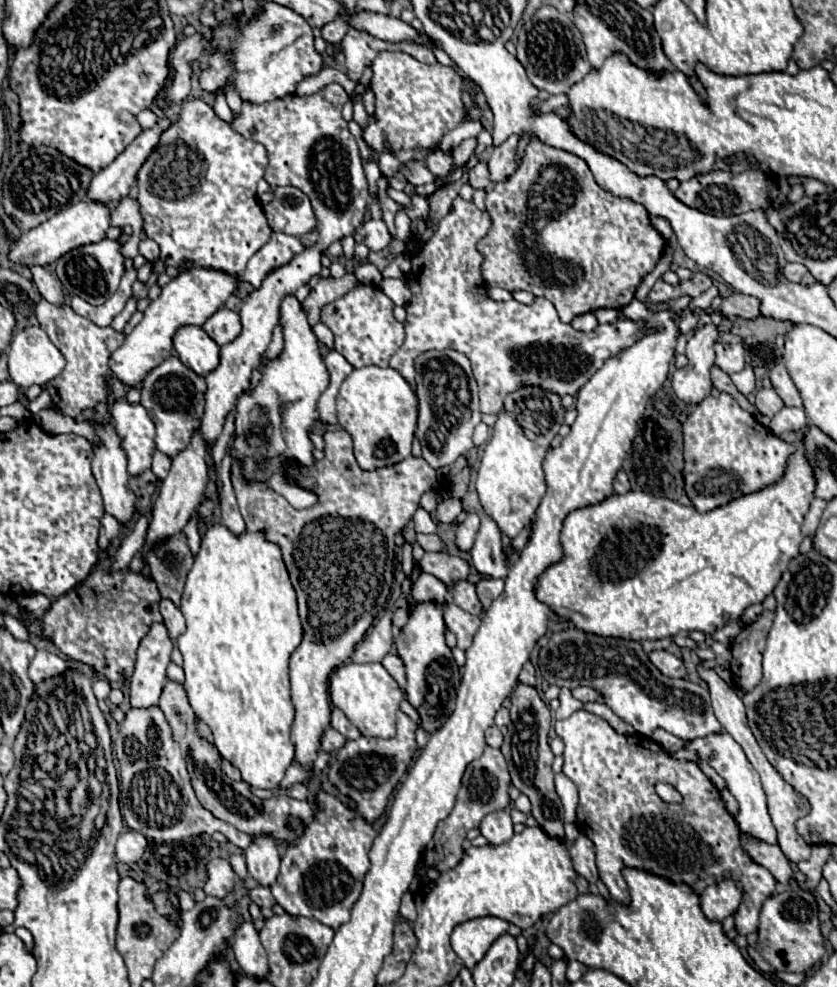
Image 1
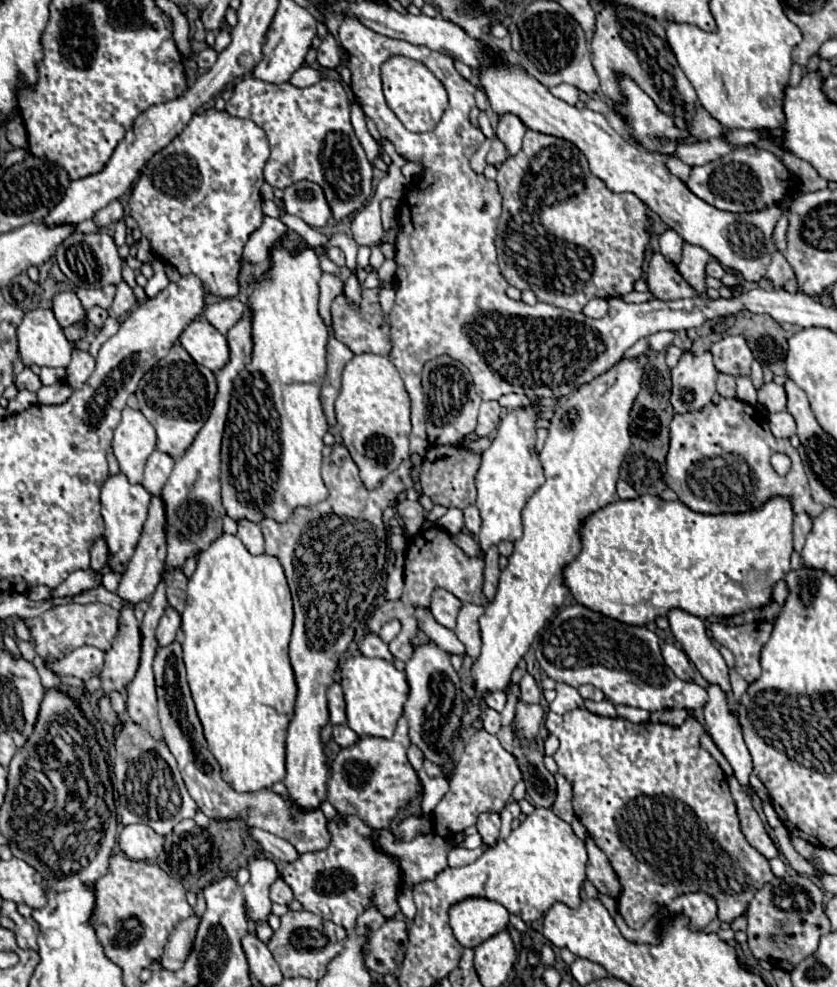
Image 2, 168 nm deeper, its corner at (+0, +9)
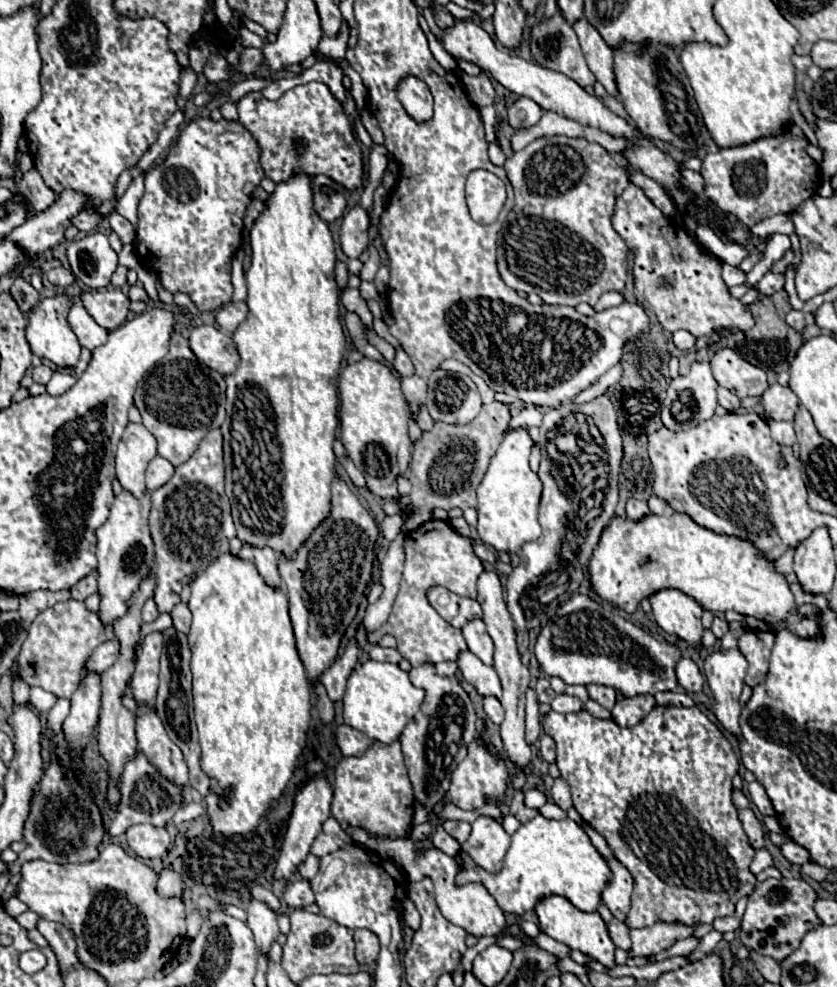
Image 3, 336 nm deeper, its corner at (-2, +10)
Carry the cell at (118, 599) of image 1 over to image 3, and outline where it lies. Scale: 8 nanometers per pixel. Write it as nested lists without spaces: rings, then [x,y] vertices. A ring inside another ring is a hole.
[[[68,600],[60,602],[48,610],[44,610],[34,624],[28,630],[28,638],[22,644],[22,652],[18,656],[20,676],[30,686],[40,686],[46,692],[52,692],[58,698],[70,698],[78,682],[80,670],[86,662],[86,658],[92,654],[92,650],[108,640],[114,638],[114,632],[110,626],[104,626],[98,618],[98,614],[88,612],[84,602]]]

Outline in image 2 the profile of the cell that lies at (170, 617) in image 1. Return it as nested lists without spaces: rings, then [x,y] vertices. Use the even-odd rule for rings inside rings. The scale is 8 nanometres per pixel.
[[[168,605],[166,611],[164,611],[164,615],[162,615],[162,619],[160,619],[160,625],[156,629],[156,639],[158,639],[160,647],[170,645],[174,641],[176,631],[180,629],[180,621],[182,621],[180,613]]]

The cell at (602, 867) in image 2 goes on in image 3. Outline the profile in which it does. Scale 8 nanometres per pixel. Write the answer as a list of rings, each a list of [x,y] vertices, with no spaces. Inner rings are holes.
[[[610,860],[608,864],[610,864],[612,872],[614,872],[614,878],[604,888],[602,902],[608,906],[608,910],[612,912],[614,918],[624,922],[628,918],[628,908],[630,908],[632,876],[630,876],[630,872],[618,860]]]

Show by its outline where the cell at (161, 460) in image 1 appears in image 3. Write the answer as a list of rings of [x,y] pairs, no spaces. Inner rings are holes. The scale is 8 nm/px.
[[[156,456],[150,462],[148,470],[146,470],[146,488],[148,488],[148,492],[164,486],[172,478],[172,474],[174,474],[174,466],[168,460],[164,460],[162,456]]]

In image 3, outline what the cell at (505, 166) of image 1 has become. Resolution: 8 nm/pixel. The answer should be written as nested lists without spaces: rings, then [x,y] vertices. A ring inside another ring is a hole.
[[[520,98],[508,108],[508,124],[512,128],[530,128],[538,124],[542,114],[544,114],[542,108],[534,100]]]

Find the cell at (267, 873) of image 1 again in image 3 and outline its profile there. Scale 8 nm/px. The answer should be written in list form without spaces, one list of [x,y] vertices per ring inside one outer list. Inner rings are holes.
[[[252,900],[248,906],[248,928],[254,934],[254,942],[260,954],[268,956],[272,944],[280,936],[280,928],[276,922],[276,914],[262,902]]]

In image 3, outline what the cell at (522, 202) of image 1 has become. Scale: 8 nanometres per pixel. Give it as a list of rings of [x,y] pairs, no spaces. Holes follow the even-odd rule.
[[[550,136],[550,138],[538,138],[534,140],[532,144],[528,144],[524,150],[516,152],[512,158],[506,160],[504,164],[506,168],[506,174],[514,186],[514,194],[516,194],[516,206],[508,212],[504,224],[502,224],[502,230],[498,234],[498,272],[502,276],[502,280],[518,290],[518,292],[534,292],[538,294],[546,304],[560,304],[560,306],[576,306],[580,302],[586,302],[590,306],[594,306],[598,302],[598,298],[604,294],[604,292],[620,292],[626,284],[626,276],[628,276],[628,262],[626,262],[626,254],[628,254],[628,246],[624,244],[624,240],[614,232],[612,228],[612,210],[614,210],[614,200],[624,192],[624,188],[630,184],[628,176],[620,170],[620,166],[616,164],[616,160],[596,142],[588,142],[584,138],[568,138],[568,136]]]

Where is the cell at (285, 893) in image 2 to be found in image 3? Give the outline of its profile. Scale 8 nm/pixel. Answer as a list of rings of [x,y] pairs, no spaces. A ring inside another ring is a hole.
[[[298,878],[298,880],[290,880],[284,892],[284,900],[290,908],[306,908],[308,904],[314,902],[314,892],[308,880]]]

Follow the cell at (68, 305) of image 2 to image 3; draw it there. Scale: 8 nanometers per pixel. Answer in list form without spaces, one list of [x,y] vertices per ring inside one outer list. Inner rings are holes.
[[[76,296],[72,298],[72,308],[70,308],[70,314],[68,314],[68,322],[70,322],[74,334],[78,336],[80,344],[88,350],[94,350],[96,346],[104,344],[106,338],[108,338],[108,330],[104,330],[102,326],[98,326],[94,322],[94,318],[84,310],[82,302]]]

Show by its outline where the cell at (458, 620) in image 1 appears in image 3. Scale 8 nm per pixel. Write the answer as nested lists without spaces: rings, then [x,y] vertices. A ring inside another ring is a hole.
[[[472,620],[468,622],[464,628],[462,628],[462,634],[464,634],[464,640],[470,648],[472,654],[476,654],[484,664],[492,664],[492,654],[494,654],[494,644],[492,644],[492,638],[488,636],[486,628],[484,628],[484,622],[482,620]]]

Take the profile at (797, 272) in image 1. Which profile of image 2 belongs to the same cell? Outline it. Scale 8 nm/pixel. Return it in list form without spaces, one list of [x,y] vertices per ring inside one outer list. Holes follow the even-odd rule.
[[[778,251],[772,257],[772,263],[768,267],[768,279],[772,287],[784,287],[788,279],[794,277],[794,269],[790,269],[790,263],[784,259],[784,255]]]

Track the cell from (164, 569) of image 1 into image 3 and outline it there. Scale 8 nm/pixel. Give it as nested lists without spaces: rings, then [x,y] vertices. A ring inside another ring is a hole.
[[[176,604],[174,610],[172,610],[170,614],[172,614],[172,620],[174,620],[174,628],[186,634],[186,632],[190,630],[192,620],[188,606],[184,606],[184,604]]]

